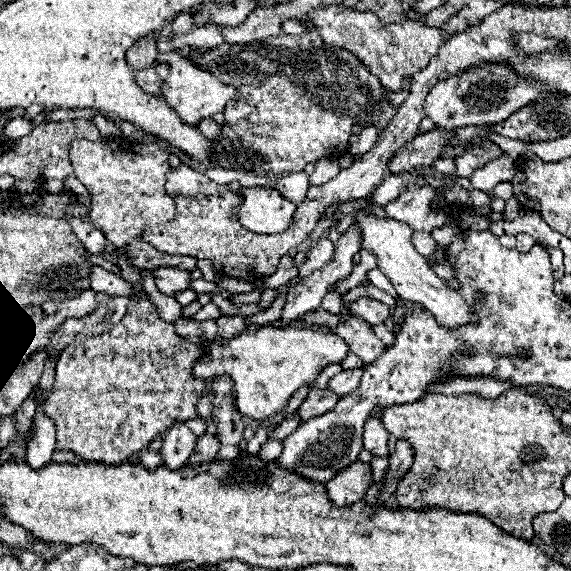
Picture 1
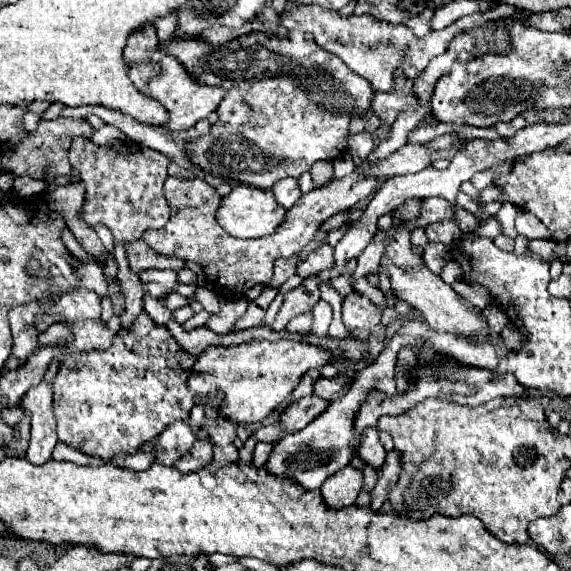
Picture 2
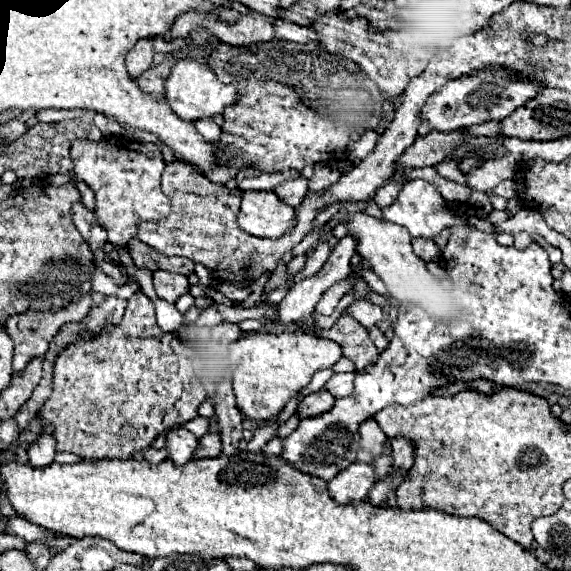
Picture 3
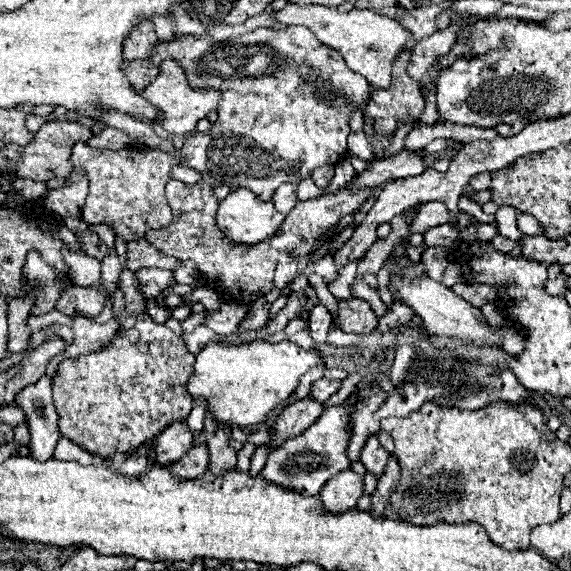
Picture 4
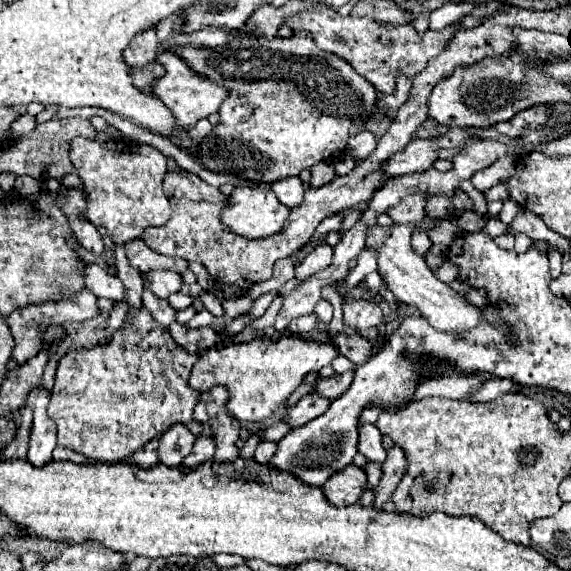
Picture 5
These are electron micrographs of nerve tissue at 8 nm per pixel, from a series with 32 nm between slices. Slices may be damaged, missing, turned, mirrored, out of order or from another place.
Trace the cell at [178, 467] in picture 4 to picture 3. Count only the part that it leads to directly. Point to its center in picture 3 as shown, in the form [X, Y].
[209, 447]

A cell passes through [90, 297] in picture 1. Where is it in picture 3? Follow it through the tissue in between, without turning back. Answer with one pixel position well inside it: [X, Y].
[32, 332]

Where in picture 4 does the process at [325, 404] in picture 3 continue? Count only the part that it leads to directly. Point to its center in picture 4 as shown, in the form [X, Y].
[298, 416]

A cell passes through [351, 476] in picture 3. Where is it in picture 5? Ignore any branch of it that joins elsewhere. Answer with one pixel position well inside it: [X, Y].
[345, 489]

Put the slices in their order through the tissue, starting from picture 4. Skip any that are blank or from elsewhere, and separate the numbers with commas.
4, 2, 5, 1, 3

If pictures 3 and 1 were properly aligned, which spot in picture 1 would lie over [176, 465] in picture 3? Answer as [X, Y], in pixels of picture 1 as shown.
[176, 468]

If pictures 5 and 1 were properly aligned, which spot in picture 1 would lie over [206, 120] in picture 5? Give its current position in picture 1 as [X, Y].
[209, 120]

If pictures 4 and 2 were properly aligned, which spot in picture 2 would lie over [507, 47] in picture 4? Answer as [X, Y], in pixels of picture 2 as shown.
[504, 45]

